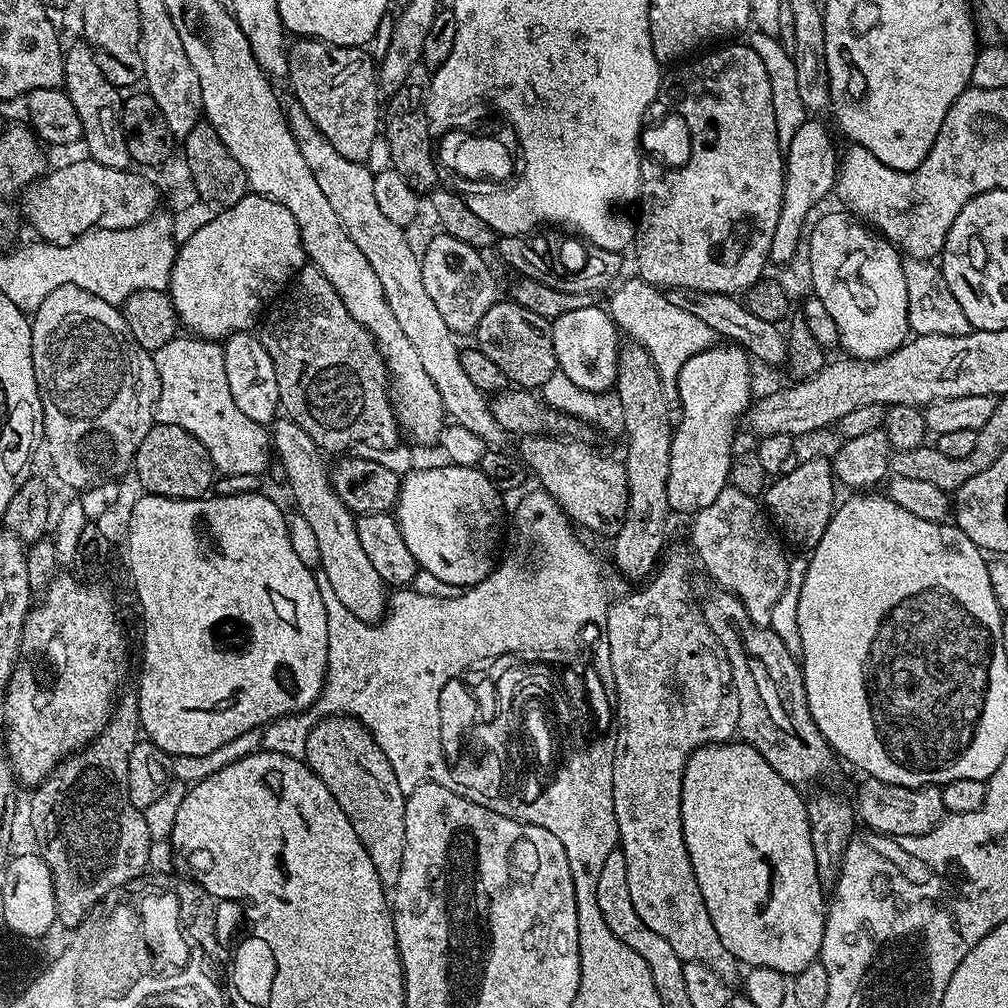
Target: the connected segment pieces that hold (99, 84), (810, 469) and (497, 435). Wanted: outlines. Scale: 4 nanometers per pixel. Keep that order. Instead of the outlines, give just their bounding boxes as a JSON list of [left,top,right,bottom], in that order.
[[63,42,131,169],[762,458,836,552],[285,105,506,449]]

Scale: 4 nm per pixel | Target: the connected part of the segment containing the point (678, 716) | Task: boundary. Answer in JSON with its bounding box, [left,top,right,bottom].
[606,560,740,982]

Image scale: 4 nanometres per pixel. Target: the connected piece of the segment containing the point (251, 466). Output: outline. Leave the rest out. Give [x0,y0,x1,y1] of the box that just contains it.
[152,334,270,476]

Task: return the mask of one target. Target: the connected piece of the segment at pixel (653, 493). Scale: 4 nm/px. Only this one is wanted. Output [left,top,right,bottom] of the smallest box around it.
[612,342,673,582]

